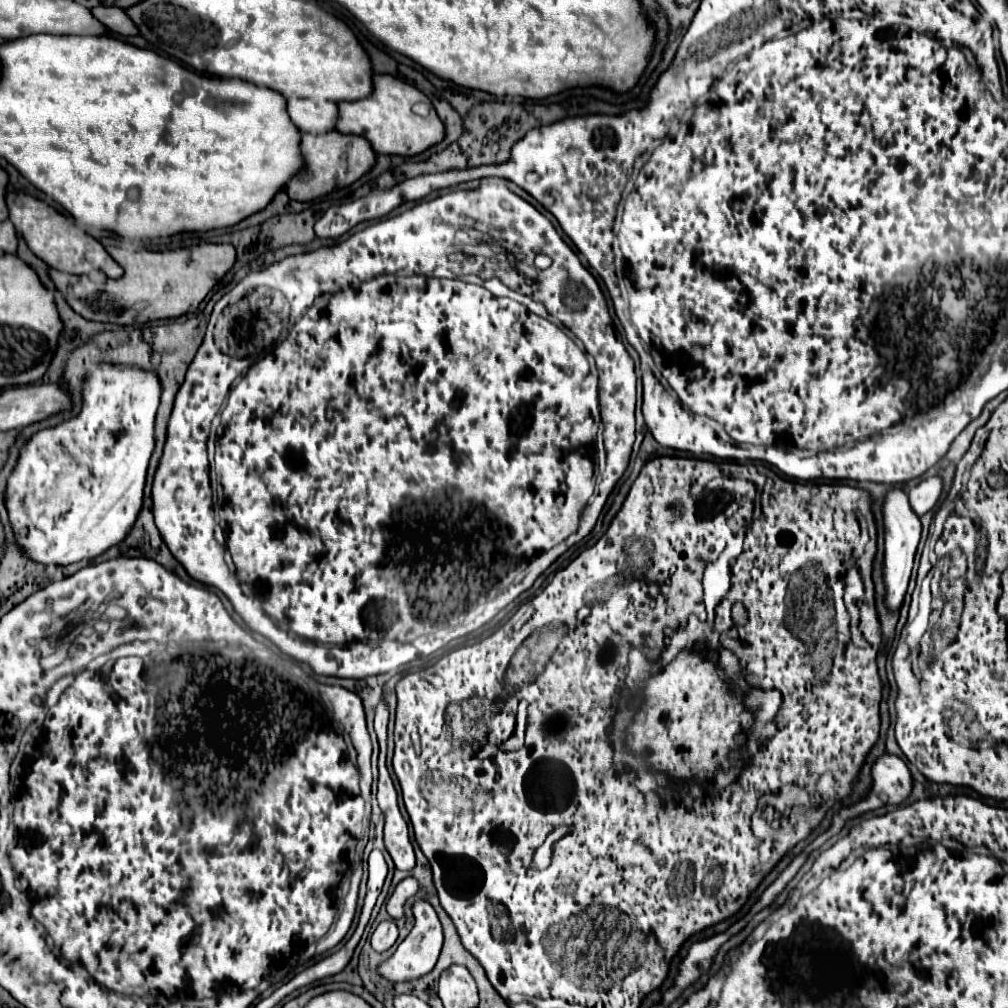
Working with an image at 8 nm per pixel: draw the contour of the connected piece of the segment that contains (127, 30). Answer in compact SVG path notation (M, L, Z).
M98 6L98 8L92 8L92 14L116 34L122 34L122 36L138 36L140 34L138 28L134 28L130 16L126 16L126 12L120 8Z

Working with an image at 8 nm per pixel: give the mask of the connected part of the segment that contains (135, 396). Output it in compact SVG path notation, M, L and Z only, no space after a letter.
M98 364L92 368L84 384L82 412L56 428L34 434L24 446L20 460L8 478L6 508L16 540L30 560L42 564L72 564L84 558L92 560L128 536L142 508L146 470L154 448L154 418L160 392L162 388L156 372L144 372L134 366Z

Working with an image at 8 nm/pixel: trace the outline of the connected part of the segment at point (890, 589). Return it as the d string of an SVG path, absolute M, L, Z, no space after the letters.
M892 488L886 494L886 502L884 502L884 530L886 530L886 560L884 560L886 604L888 604L888 608L900 608L902 600L904 600L904 594L906 594L906 588L908 588L916 546L920 542L920 518L910 508L908 496L902 490L898 490L898 488Z

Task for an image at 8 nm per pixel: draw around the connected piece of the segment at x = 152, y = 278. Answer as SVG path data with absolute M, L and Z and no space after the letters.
M202 244L194 248L166 252L128 252L118 246L106 246L106 250L124 268L124 276L118 280L92 282L90 278L70 276L58 270L50 270L50 276L56 288L66 296L74 312L84 316L86 320L108 322L118 326L134 326L162 318L178 318L190 310L196 310L206 298L206 294L236 262L236 248L232 244Z

